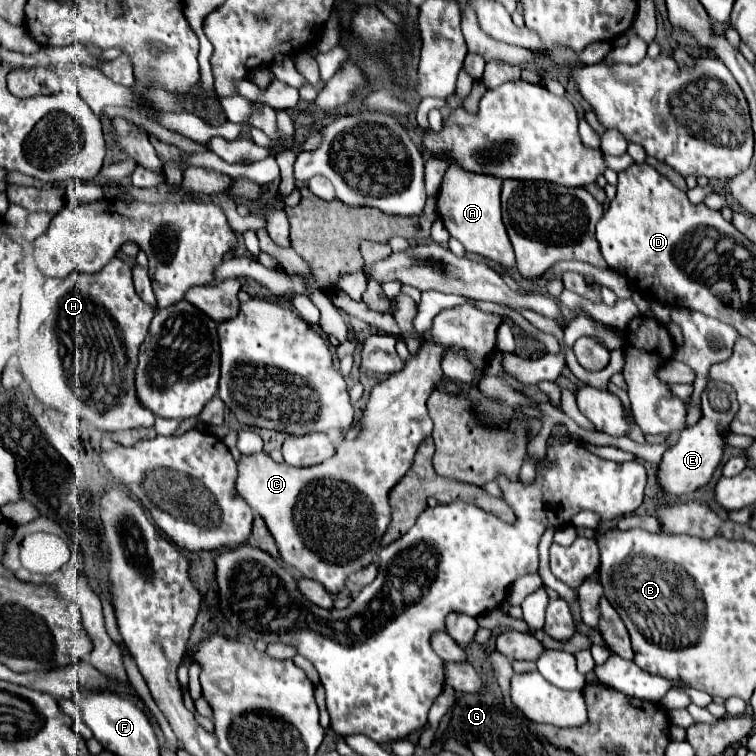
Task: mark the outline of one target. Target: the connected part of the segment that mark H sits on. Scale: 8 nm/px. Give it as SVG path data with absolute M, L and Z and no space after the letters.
M113 258L101 272L95 274L79 274L73 272L67 278L45 278L45 282L41 284L41 294L33 296L31 300L21 300L21 312L19 312L19 370L29 372L29 380L33 386L41 386L41 390L45 392L45 384L53 384L53 382L67 382L69 388L73 390L73 394L77 396L77 400L85 406L85 412L81 412L81 418L89 424L93 424L99 430L105 432L121 432L121 430L129 430L129 428L139 428L139 426L153 426L155 422L155 414L151 410L147 410L139 398L137 398L137 390L135 390L135 368L137 368L137 354L139 354L139 346L147 336L149 330L149 322L155 316L155 312L151 310L151 306L147 306L133 288L133 278L131 278L131 262L123 260L123 258Z

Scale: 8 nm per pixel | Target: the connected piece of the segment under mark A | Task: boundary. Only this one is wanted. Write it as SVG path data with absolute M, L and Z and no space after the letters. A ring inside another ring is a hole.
M449 166L439 186L437 214L441 216L449 234L457 238L469 254L479 254L503 266L515 266L513 246L501 220L501 184L503 180L499 178L491 178L485 174L467 174L465 170L455 170L455 166Z

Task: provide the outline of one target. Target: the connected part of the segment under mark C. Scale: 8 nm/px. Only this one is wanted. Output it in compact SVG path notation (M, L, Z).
M457 306L451 310L439 312L435 316L435 326L431 328L431 334L425 334L429 342L421 346L419 354L409 358L401 372L387 376L373 388L361 418L363 432L359 434L359 438L353 442L343 442L337 448L335 456L329 458L327 462L321 462L309 468L293 468L289 464L277 464L265 452L241 456L237 460L239 472L237 472L235 488L239 496L253 508L253 512L257 512L265 520L287 566L297 568L305 578L321 582L325 590L331 590L331 594L337 596L343 592L345 580L351 572L357 572L375 560L377 550L381 548L381 538L391 522L389 492L411 468L419 442L431 436L431 430L433 430L425 402L431 390L435 390L435 386L441 384L443 348L467 350L471 356L471 362L481 366L483 360L495 349L493 340L503 320L504 317L501 315L484 312L473 306Z

